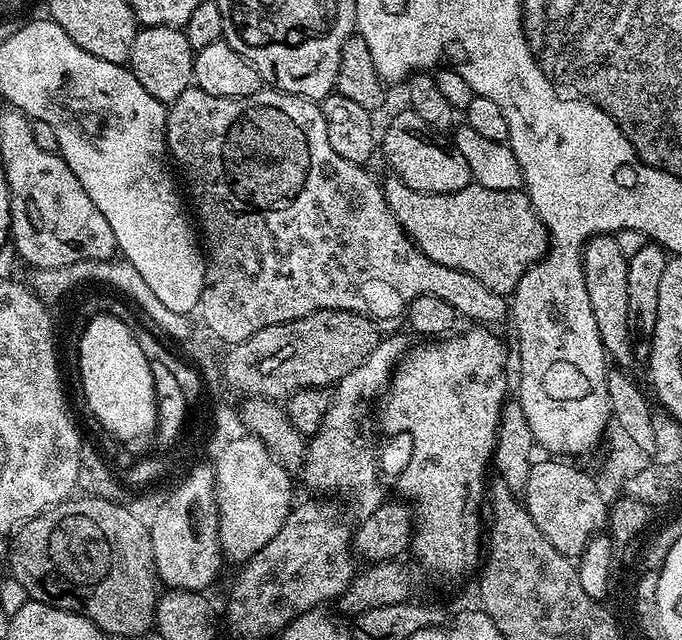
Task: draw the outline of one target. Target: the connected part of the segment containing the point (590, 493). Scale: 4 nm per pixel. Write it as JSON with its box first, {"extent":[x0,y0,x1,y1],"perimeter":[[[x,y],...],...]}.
{"extent":[522,458,610,558],"perimeter":[[[544,458],[548,460],[537,459],[530,470],[530,478],[526,482],[523,490],[522,503],[528,509],[530,518],[534,518],[534,526],[546,534],[546,542],[558,550],[558,554],[569,558],[578,558],[586,550],[586,546],[596,536],[605,531],[609,523],[610,504],[600,497],[600,492],[596,489],[596,484],[580,468],[575,468],[575,463],[565,462],[560,458]]]}

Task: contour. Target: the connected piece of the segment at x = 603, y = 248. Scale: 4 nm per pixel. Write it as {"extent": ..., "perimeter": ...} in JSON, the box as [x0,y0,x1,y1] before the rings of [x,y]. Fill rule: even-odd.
{"extent":[583,235,637,370],"perimeter":[[[615,235],[593,236],[584,247],[583,277],[586,278],[586,292],[590,297],[591,309],[594,312],[594,320],[597,323],[600,341],[603,342],[607,357],[617,363],[619,369],[630,370],[637,363],[635,345],[629,334],[629,322],[627,321],[627,269],[628,258],[622,254]]]}

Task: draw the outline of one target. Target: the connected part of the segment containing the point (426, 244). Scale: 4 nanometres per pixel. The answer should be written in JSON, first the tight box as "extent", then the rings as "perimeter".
{"extent":[382,174,548,294],"perimeter":[[[395,174],[383,181],[382,189],[388,208],[394,218],[404,227],[404,233],[434,262],[450,266],[478,278],[482,286],[501,294],[515,292],[522,274],[534,266],[548,253],[547,226],[538,218],[527,192],[517,190],[490,190],[478,183],[467,184],[462,190],[450,194],[430,194],[419,192],[402,183]]]}

